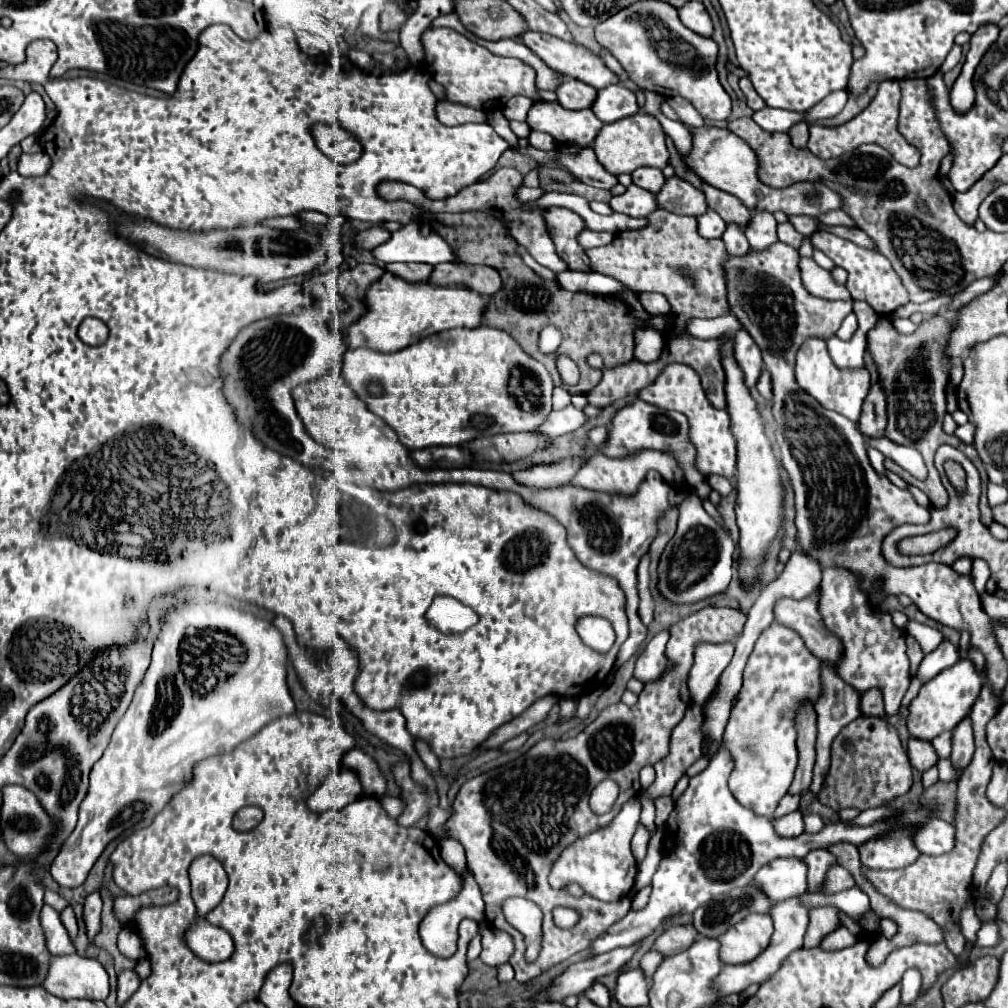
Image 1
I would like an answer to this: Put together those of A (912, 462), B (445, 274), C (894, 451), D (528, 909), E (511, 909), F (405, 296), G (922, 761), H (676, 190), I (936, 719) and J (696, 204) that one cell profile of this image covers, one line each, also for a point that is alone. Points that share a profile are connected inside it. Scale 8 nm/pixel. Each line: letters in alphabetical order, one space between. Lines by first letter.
A C
B
D E
F
G
H J
I

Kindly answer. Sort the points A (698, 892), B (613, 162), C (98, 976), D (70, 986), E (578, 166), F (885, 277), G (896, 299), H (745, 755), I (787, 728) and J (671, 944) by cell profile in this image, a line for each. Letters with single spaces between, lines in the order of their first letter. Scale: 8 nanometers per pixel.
A
B
C D
E
F G
H I
J

